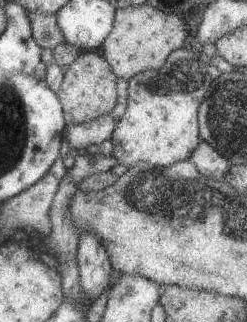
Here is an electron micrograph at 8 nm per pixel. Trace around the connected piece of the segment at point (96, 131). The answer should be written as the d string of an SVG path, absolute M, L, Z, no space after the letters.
M110 114L81 124L66 123L63 140L69 144L70 148L83 151L87 146L99 145L104 140L110 139L116 124L116 118Z

